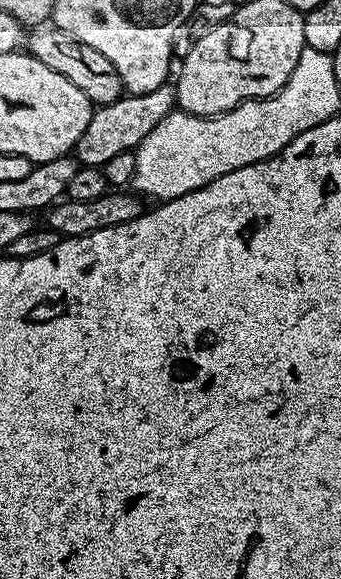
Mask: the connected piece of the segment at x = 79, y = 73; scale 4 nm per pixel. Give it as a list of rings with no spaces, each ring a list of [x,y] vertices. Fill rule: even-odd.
[[[51,24],[41,25],[27,35],[26,50],[38,60],[42,60],[46,68],[66,76],[66,80],[70,80],[74,88],[86,92],[86,96],[96,106],[110,104],[125,93],[122,80],[118,76],[118,68],[114,68],[114,64],[110,64],[110,60],[106,60],[106,56],[102,56],[98,48],[90,48],[90,44],[82,44],[82,40],[56,29]]]

